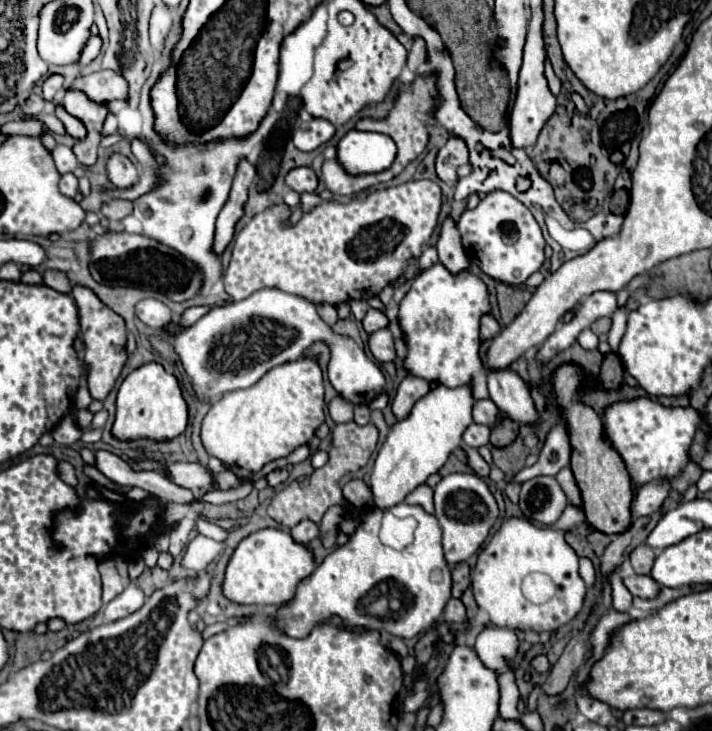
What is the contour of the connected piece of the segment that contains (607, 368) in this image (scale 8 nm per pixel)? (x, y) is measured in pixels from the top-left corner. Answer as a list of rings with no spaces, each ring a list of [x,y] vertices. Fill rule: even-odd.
[[[609,353],[605,355],[605,361],[601,365],[601,383],[607,389],[619,387],[623,381],[623,365],[621,359],[617,357],[617,353]]]

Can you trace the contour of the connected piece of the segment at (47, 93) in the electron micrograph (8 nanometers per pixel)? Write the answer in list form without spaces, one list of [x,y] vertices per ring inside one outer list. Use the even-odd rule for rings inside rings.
[[[51,75],[51,77],[47,77],[45,79],[45,83],[43,83],[43,99],[45,101],[53,101],[53,97],[55,97],[55,93],[59,91],[63,87],[63,77],[61,75]]]

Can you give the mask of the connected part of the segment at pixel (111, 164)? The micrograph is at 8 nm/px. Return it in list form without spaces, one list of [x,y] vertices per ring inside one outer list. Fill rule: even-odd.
[[[113,153],[107,159],[107,177],[115,187],[131,187],[137,181],[137,167],[121,153]]]

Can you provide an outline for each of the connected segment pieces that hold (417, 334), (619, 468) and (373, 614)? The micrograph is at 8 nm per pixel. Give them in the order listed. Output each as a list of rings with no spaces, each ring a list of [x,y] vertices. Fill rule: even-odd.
[[[443,263],[419,269],[411,289],[399,303],[399,325],[405,335],[407,355],[403,367],[409,375],[445,387],[471,387],[475,401],[489,399],[487,373],[481,357],[481,317],[491,313],[485,281],[469,271],[451,273]]]
[[[563,365],[553,375],[553,391],[557,397],[559,407],[563,409],[563,419],[567,423],[567,431],[571,437],[571,469],[577,481],[577,487],[581,489],[583,499],[583,511],[587,515],[587,521],[597,531],[603,531],[607,535],[621,533],[631,523],[629,505],[633,499],[633,489],[629,485],[629,473],[625,473],[625,465],[621,465],[621,457],[605,445],[605,437],[601,437],[601,419],[599,415],[587,407],[575,401],[579,383],[583,379],[583,371],[577,365]]]
[[[399,503],[395,513],[413,515],[419,523],[415,529],[415,541],[403,551],[393,551],[379,541],[381,511],[355,509],[351,517],[359,519],[355,533],[343,547],[337,547],[315,571],[305,577],[295,591],[295,597],[271,615],[271,621],[287,637],[303,639],[313,627],[331,623],[333,615],[339,615],[345,627],[363,627],[367,631],[387,631],[401,639],[417,637],[443,619],[443,609],[451,599],[451,569],[443,557],[439,523],[433,515],[421,507]],[[377,587],[377,607],[361,607],[359,599]]]

